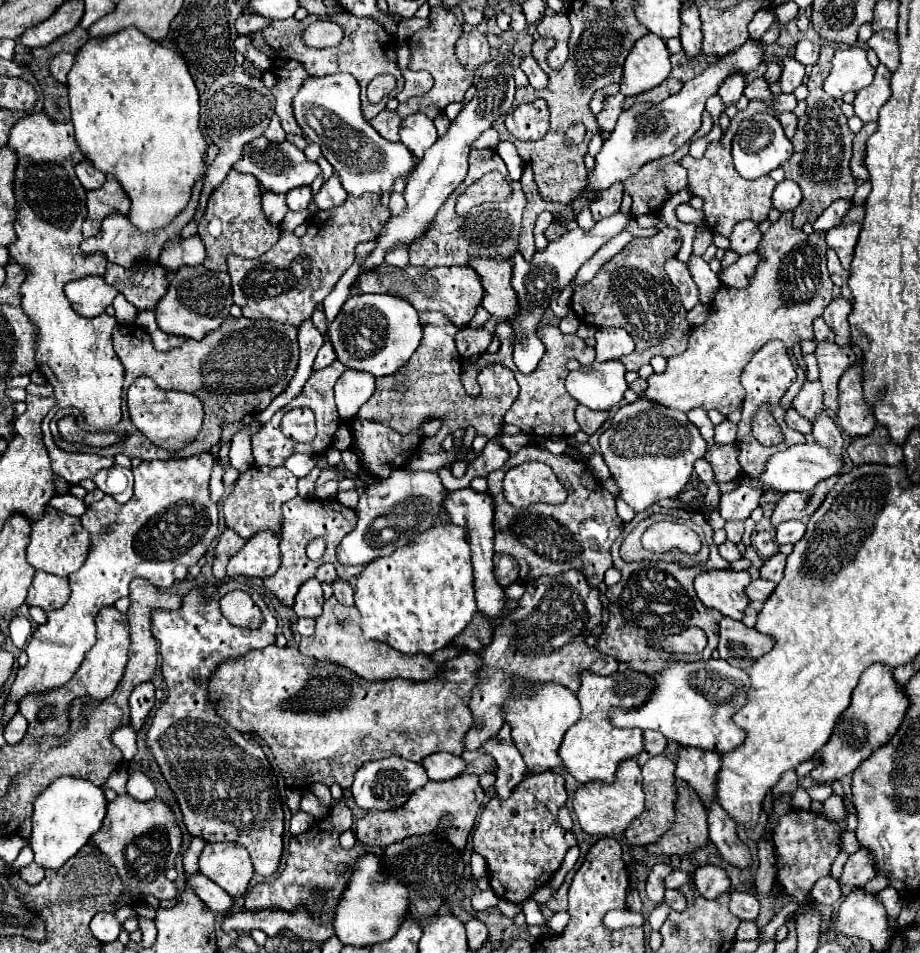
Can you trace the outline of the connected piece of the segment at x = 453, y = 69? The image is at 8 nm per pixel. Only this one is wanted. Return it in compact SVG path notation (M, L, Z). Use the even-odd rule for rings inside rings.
M437 5L437 7L431 7L431 13L429 13L429 27L417 31L413 37L407 39L407 47L411 51L411 61L409 61L409 69L411 71L417 71L417 69L425 69L433 75L435 79L435 85L429 93L425 95L419 95L419 97L413 97L405 103L401 103L397 107L397 113L399 117L407 117L407 115L413 115L413 113L425 113L427 117L435 119L437 115L443 113L443 109L449 105L449 103L463 103L465 99L465 93L467 89L473 85L473 75L469 71L465 71L453 49L455 49L455 43L457 39L463 35L463 27L459 23L459 19L445 7L445 5Z

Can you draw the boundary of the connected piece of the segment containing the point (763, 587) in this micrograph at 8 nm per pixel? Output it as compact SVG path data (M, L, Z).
M757 579L757 581L751 581L751 583L747 585L747 595L749 595L749 599L755 601L755 603L765 603L765 601L769 599L771 591L775 591L775 587L777 587L777 585L771 583L771 581Z

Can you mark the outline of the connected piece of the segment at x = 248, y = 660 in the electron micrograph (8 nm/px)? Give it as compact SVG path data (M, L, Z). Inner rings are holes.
M269 645L265 649L249 651L239 659L227 659L227 663L221 663L209 679L209 701L213 701L219 717L227 719L231 727L237 727L241 733L259 735L271 747L275 763L289 787L301 789L311 787L313 783L339 783L347 789L353 783L355 771L367 761L385 759L389 755L421 761L423 757L439 751L461 755L465 749L463 735L473 725L467 701L471 699L471 691L477 683L475 671L479 671L479 655L463 651L445 661L439 675L431 681L389 679L369 683L345 667L309 659L295 647L279 649L277 645ZM299 695L301 707L295 703Z

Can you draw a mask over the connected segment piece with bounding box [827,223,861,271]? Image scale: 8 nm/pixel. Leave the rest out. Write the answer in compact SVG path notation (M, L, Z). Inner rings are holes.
M849 223L849 225L833 227L831 231L827 231L827 245L837 253L841 265L847 271L851 269L851 259L853 259L853 249L857 245L859 229L861 229L859 223Z

